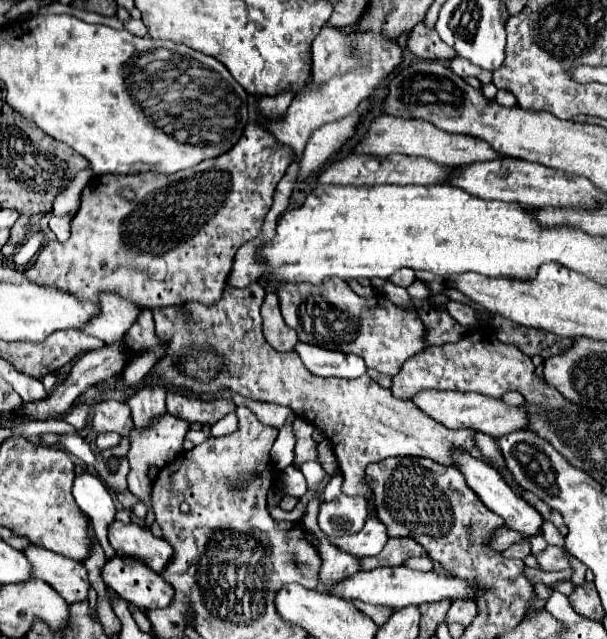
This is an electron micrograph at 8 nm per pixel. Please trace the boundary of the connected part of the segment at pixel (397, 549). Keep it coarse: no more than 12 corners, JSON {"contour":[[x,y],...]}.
{"contour":[[411,537],[391,539],[379,555],[361,559],[363,569],[403,565],[427,555]]}

